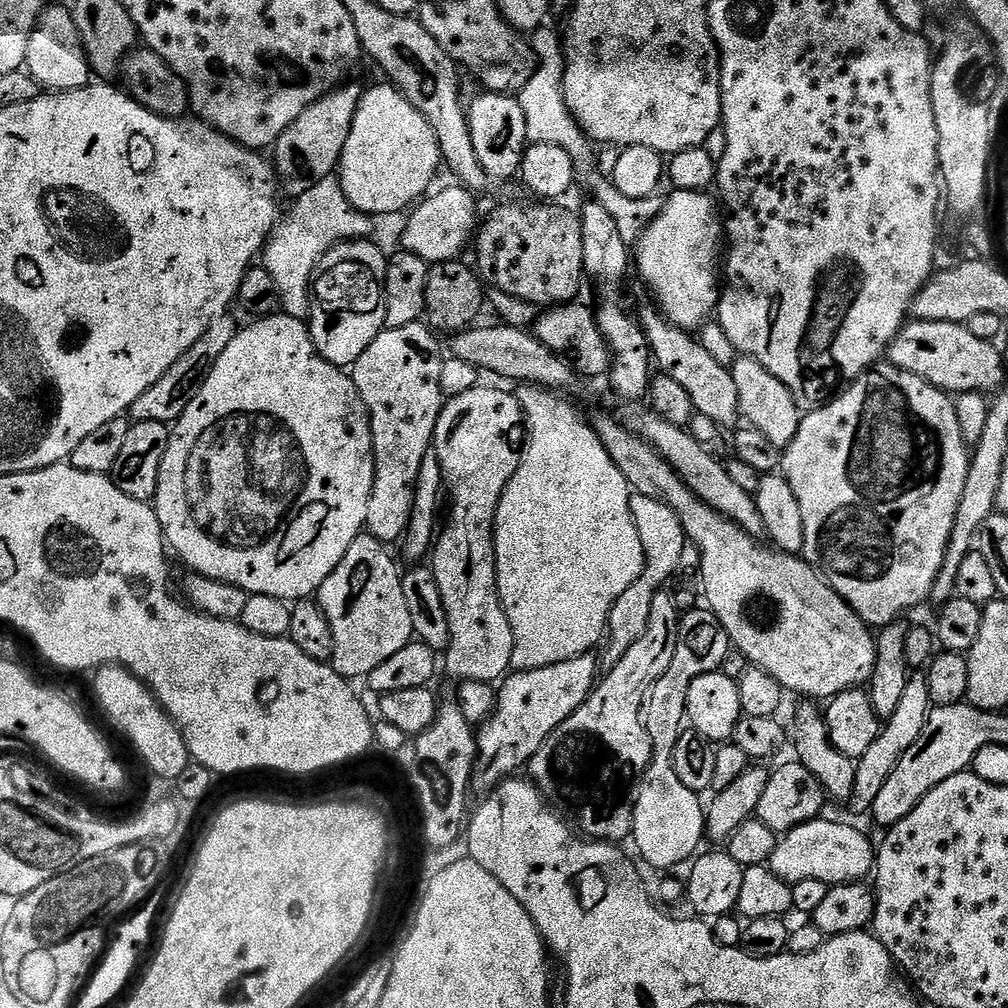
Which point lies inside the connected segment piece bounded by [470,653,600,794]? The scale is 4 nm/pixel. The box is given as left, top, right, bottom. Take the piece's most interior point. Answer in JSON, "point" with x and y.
{"point":[530,705]}

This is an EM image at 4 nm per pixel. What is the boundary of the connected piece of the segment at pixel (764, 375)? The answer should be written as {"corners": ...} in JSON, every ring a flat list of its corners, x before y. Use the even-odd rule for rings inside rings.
{"corners":[[737,355,736,361,730,365,730,371,738,390,741,417,764,434,776,448,787,448,790,442,794,442,794,434,798,434,802,419,802,408,795,394,782,382,778,382,778,378,774,378,774,374,770,374,762,362,749,356]]}

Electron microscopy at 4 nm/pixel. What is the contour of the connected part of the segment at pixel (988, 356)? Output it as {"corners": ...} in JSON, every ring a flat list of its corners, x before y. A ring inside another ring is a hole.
{"corners":[[913,319,890,342,886,360,898,370,914,374,949,394,992,394,1005,383,1004,360,996,347,993,341,970,334,967,323]]}

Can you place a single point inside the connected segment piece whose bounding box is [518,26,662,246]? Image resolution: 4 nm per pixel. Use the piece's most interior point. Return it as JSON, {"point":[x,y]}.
{"point":[548,120]}

